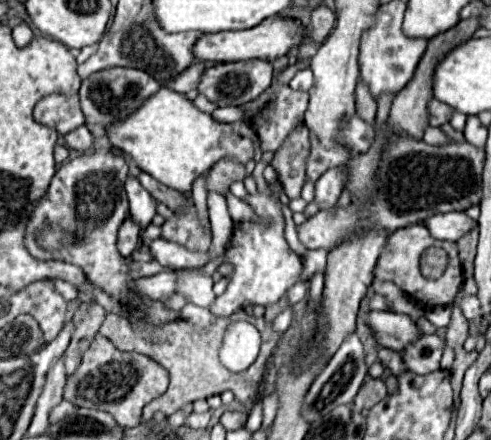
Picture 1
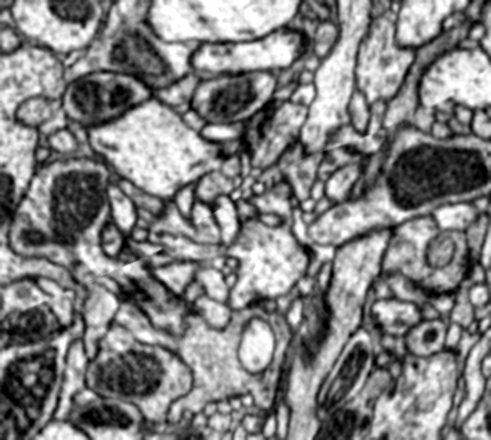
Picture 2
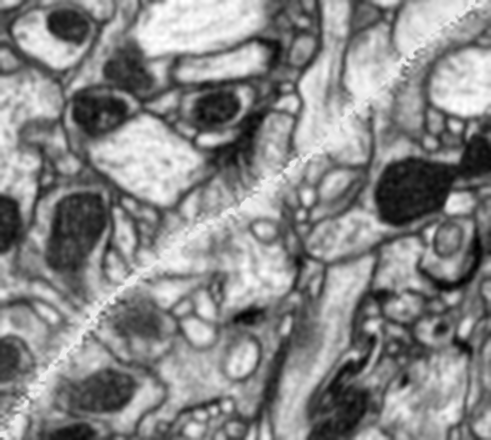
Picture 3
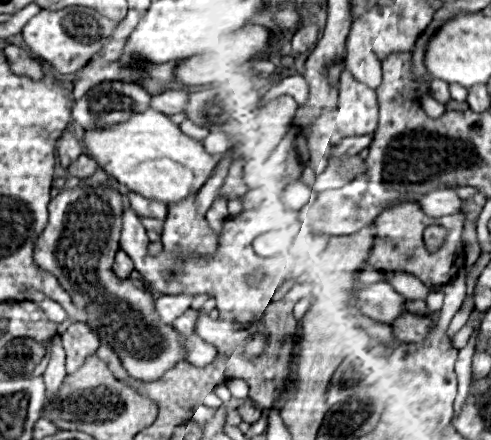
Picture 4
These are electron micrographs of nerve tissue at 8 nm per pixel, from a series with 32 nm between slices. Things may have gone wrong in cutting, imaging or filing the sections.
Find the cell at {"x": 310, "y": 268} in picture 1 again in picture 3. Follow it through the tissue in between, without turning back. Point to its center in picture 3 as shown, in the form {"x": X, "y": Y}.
{"x": 309, "y": 267}

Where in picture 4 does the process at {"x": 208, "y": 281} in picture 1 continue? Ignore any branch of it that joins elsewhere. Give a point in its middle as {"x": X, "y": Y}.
{"x": 230, "y": 339}

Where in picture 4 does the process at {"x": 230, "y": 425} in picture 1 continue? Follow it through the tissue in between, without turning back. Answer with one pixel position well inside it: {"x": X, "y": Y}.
{"x": 251, "y": 414}

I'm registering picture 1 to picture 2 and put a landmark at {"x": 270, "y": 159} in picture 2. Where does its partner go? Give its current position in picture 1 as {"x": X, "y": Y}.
{"x": 280, "y": 142}

